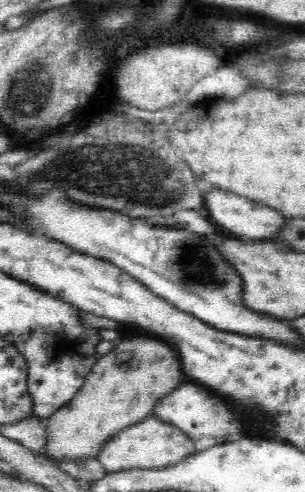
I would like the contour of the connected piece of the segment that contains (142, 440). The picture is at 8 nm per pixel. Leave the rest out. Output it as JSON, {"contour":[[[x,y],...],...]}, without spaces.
{"contour":[[[149,415],[105,440],[95,457],[105,472],[119,472],[121,469],[155,469],[171,465],[195,451],[194,443],[180,429]]]}

